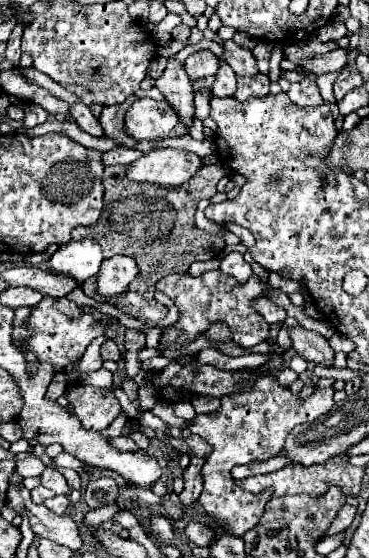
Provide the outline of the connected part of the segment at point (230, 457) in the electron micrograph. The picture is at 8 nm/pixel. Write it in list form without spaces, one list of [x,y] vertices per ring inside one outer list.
[[[257,377],[253,383],[241,385],[239,391],[221,397],[221,407],[213,413],[197,415],[189,425],[189,433],[199,435],[207,441],[213,451],[205,459],[201,469],[203,475],[203,493],[199,503],[213,519],[217,527],[227,527],[233,535],[241,537],[245,531],[253,529],[259,519],[265,503],[269,501],[269,493],[273,489],[265,489],[261,493],[249,493],[235,485],[231,477],[231,469],[235,465],[245,465],[253,461],[267,461],[283,451],[285,437],[295,425],[315,421],[323,413],[329,413],[333,407],[333,389],[315,389],[315,393],[307,399],[299,399],[291,393],[289,387],[277,383],[275,377]]]

